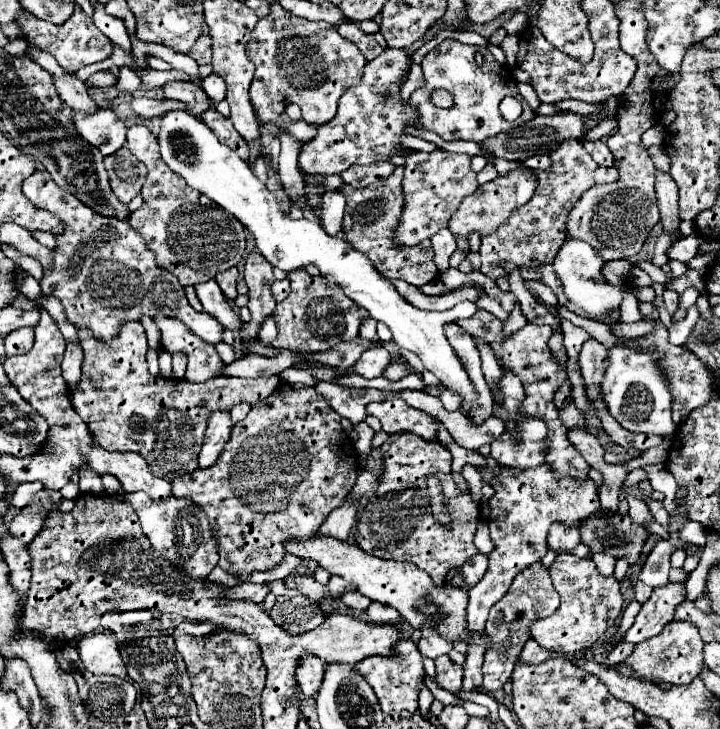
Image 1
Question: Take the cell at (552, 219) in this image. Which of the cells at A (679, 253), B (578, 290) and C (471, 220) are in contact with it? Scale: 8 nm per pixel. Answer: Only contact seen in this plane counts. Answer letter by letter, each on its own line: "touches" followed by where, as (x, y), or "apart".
A: apart
B: touches (558, 250)
C: touches (516, 208)

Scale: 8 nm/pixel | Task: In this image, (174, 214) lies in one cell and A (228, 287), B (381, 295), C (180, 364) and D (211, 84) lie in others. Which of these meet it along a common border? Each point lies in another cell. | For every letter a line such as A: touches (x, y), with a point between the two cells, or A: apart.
A: touches (224, 270)
B: touches (197, 189)
C: apart
D: apart

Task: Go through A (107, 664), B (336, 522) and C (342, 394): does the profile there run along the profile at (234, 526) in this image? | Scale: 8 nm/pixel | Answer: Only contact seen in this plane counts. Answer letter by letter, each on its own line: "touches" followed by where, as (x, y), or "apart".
A: apart
B: touches (328, 514)
C: touches (328, 402)

